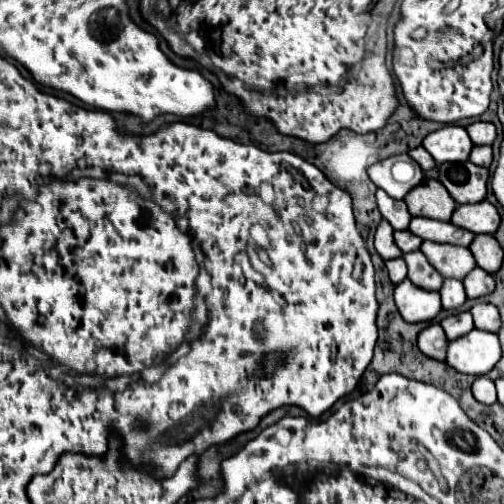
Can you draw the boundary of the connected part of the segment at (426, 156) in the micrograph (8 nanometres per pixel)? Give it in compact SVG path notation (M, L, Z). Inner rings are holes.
M419 146L419 148L413 148L413 150L409 150L409 156L423 168L423 170L429 170L431 166L435 166L435 160L433 160L433 156L423 148L423 146Z

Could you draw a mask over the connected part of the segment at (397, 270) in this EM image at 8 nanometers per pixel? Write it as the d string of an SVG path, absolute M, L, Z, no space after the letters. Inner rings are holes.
M395 258L395 260L387 260L385 262L387 270L389 270L389 278L393 284L399 284L407 278L407 264L403 262L403 258Z

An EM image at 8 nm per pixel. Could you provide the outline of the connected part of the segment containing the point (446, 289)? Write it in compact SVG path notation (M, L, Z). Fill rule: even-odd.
M445 280L439 294L441 294L441 302L443 302L445 310L459 308L467 300L467 294L465 294L465 288L463 288L461 280Z

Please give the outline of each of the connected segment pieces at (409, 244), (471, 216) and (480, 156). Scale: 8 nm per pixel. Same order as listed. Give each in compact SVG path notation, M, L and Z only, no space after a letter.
M409 230L395 232L393 236L395 236L395 242L397 242L397 246L399 246L403 252L413 252L413 250L419 250L419 248L421 248L421 244L423 244L423 240L421 240L419 236L411 234Z
M483 200L479 204L459 206L453 212L451 222L465 230L473 230L473 234L495 234L499 228L501 216L493 204Z
M473 146L469 160L471 160L473 164L477 164L477 166L489 168L489 166L491 166L491 160L493 160L491 146Z

